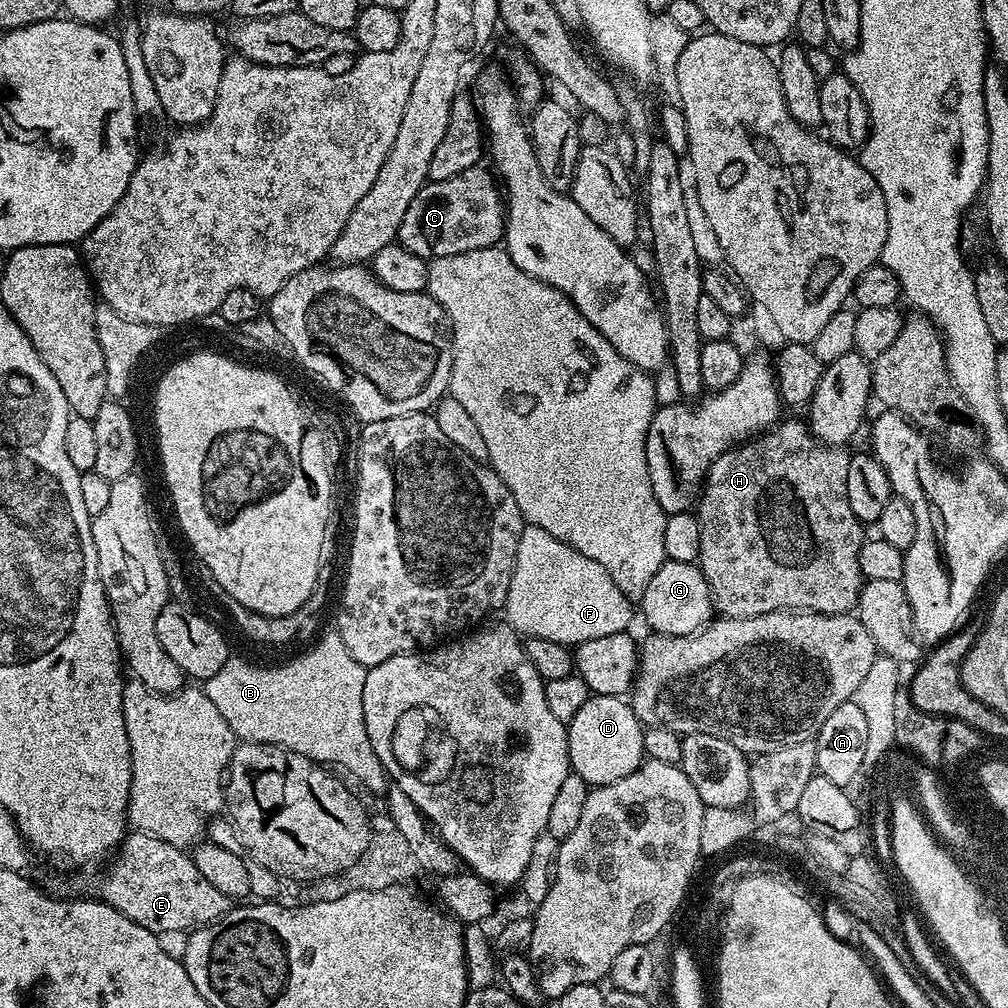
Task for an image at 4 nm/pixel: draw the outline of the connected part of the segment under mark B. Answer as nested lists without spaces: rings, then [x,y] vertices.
[[[329,630],[309,652],[277,668],[259,668],[236,654],[229,655],[222,670],[203,681],[202,687],[237,741],[277,744],[317,764],[346,766],[372,794],[378,794],[389,787],[390,777],[366,734],[362,714],[365,671],[346,650],[340,633]]]

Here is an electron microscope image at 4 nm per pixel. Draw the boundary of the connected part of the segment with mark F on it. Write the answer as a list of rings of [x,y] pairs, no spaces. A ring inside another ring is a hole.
[[[529,524],[524,527],[522,538],[518,538],[518,554],[514,562],[514,574],[510,578],[510,590],[502,609],[503,615],[508,615],[506,617],[507,623],[515,628],[521,637],[546,638],[550,642],[558,642],[565,646],[590,642],[594,638],[606,638],[606,634],[618,634],[619,632],[628,632],[631,629],[632,608],[634,612],[633,601],[628,600],[626,594],[622,594],[622,590],[618,590],[618,586],[614,586],[614,578],[610,578],[610,574],[606,574],[606,570],[601,564],[594,562],[594,558],[586,558],[586,554],[574,550],[574,546],[570,546],[566,542],[558,542],[558,538],[554,538],[554,534],[546,534],[546,530],[542,530],[538,526]]]

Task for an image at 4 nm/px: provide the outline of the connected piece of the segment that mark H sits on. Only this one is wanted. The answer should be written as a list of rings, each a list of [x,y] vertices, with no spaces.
[[[784,418],[763,434],[741,443],[737,447],[728,449],[708,467],[708,474],[704,478],[698,503],[694,508],[696,521],[702,530],[702,546],[700,547],[698,567],[710,586],[715,611],[721,617],[733,616],[745,620],[746,618],[754,618],[758,614],[770,614],[785,610],[825,612],[828,616],[838,616],[851,613],[855,609],[856,600],[860,596],[860,587],[864,585],[865,581],[858,566],[858,554],[866,539],[866,533],[864,533],[866,528],[860,523],[854,510],[850,510],[850,502],[846,498],[846,474],[848,473],[850,456],[844,451],[843,447],[820,443],[803,419],[787,420]]]

